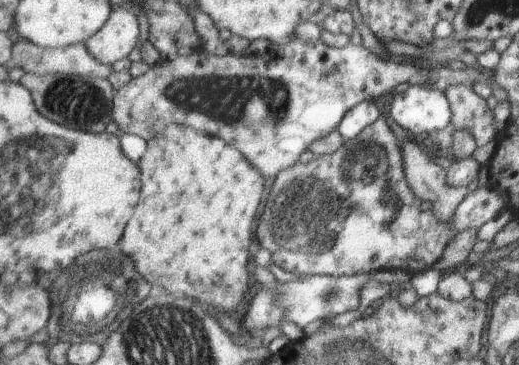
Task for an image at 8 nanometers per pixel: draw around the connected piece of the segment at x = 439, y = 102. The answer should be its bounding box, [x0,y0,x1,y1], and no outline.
[389,84,453,135]

